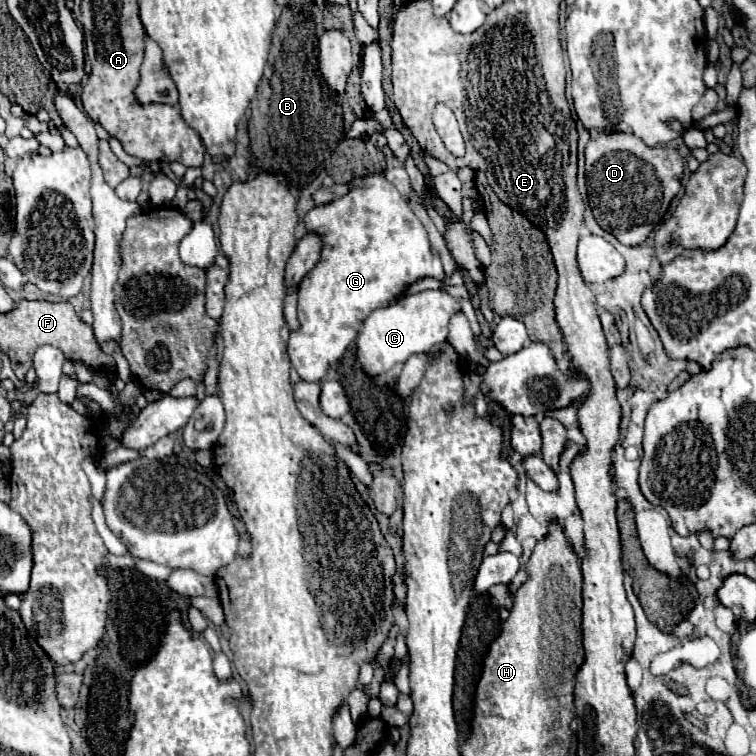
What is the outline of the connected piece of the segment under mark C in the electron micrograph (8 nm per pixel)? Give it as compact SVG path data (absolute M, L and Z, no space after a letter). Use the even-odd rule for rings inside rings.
M441 289L405 295L383 309L375 309L363 321L363 329L357 335L357 365L369 375L379 375L405 363L413 353L423 353L431 345L443 343L449 333L449 321L455 313L461 313L459 299Z

